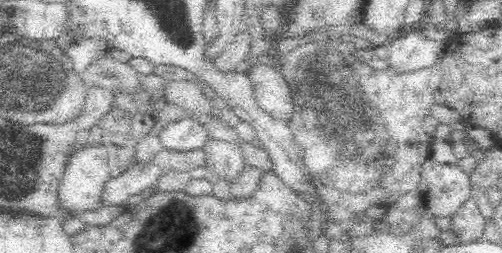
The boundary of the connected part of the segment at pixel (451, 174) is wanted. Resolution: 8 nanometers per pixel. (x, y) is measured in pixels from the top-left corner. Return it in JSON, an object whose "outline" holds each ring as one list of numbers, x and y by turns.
{"outline":[[433,138,429,149,428,159,421,169,421,182,417,190,421,197,427,200,430,213,433,217,452,216,470,199,472,199,472,185,469,175,465,174,457,165,458,160,452,153,452,147,448,141]]}

